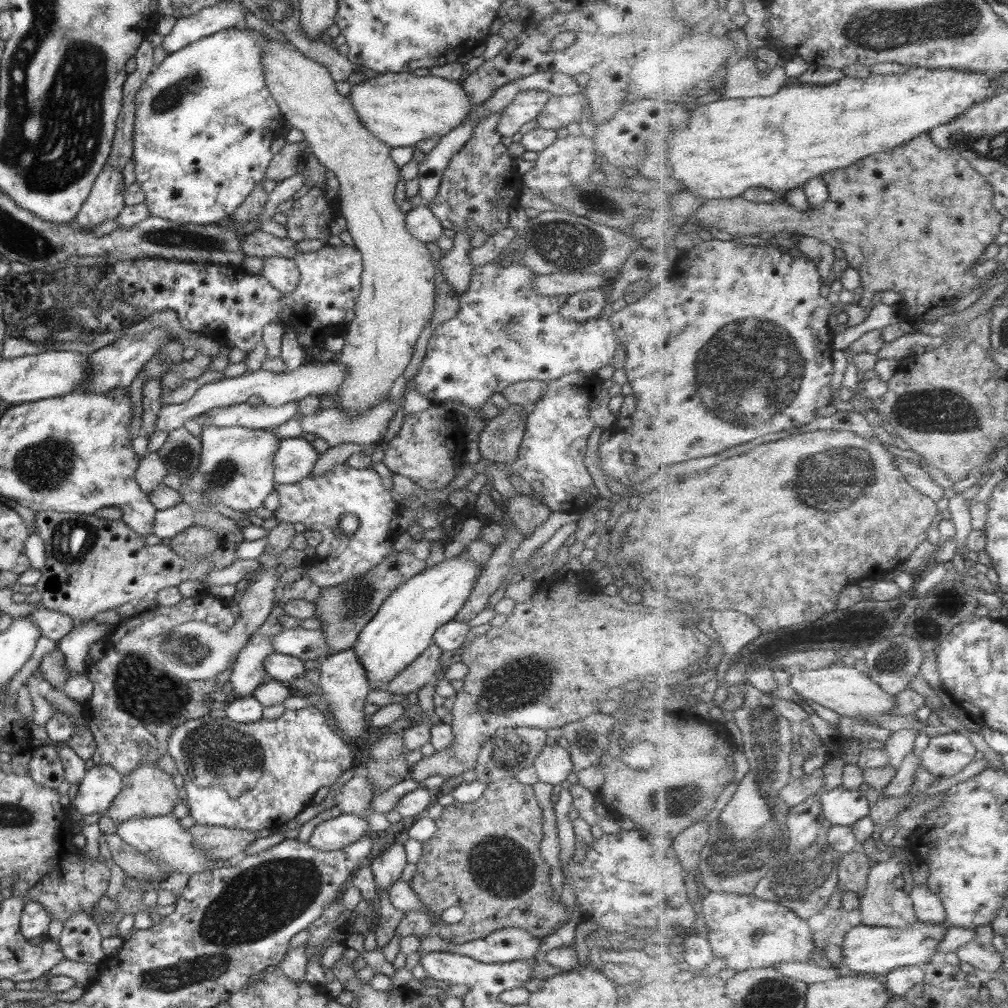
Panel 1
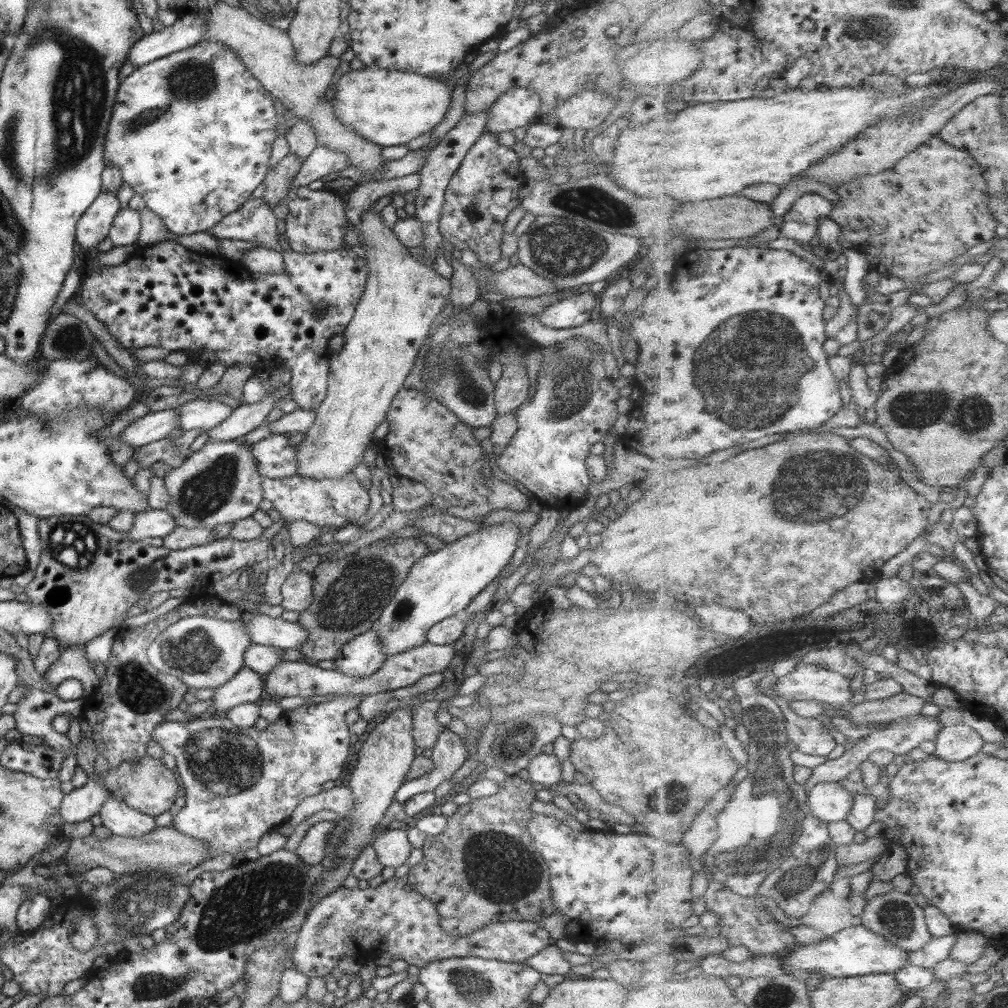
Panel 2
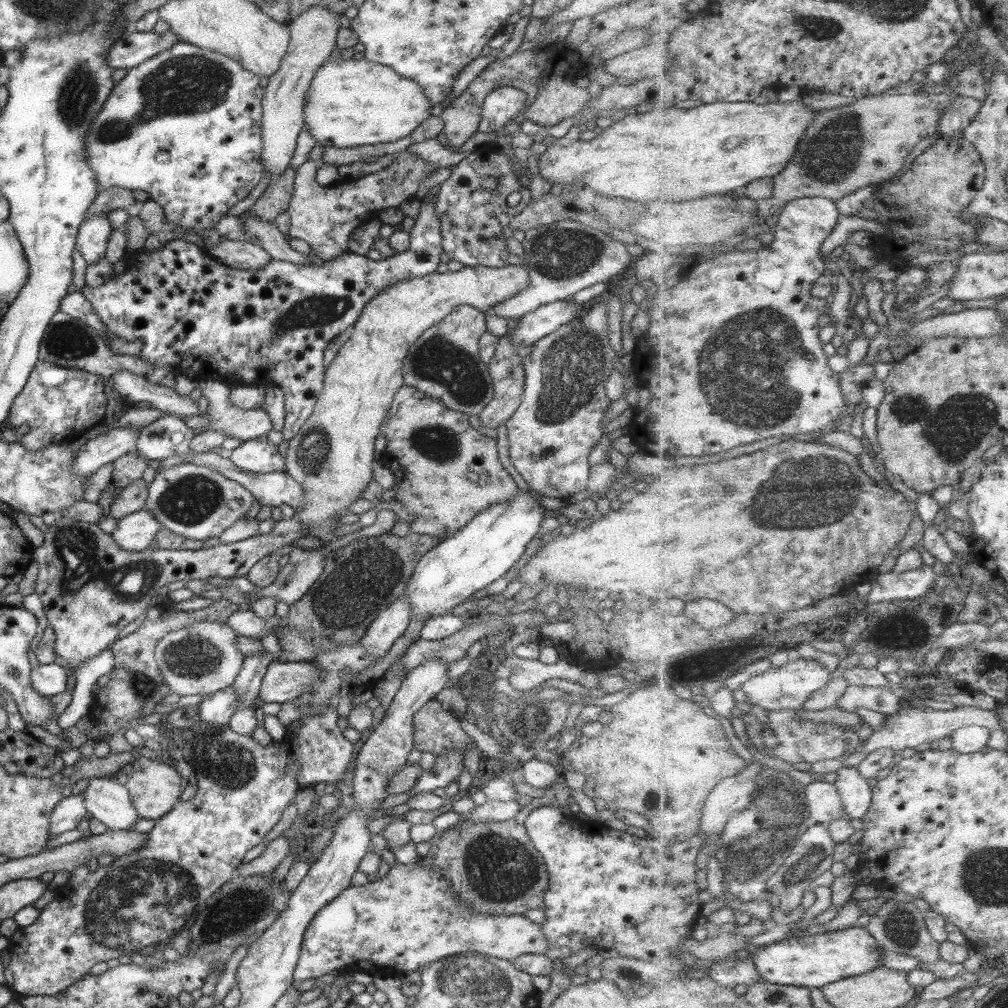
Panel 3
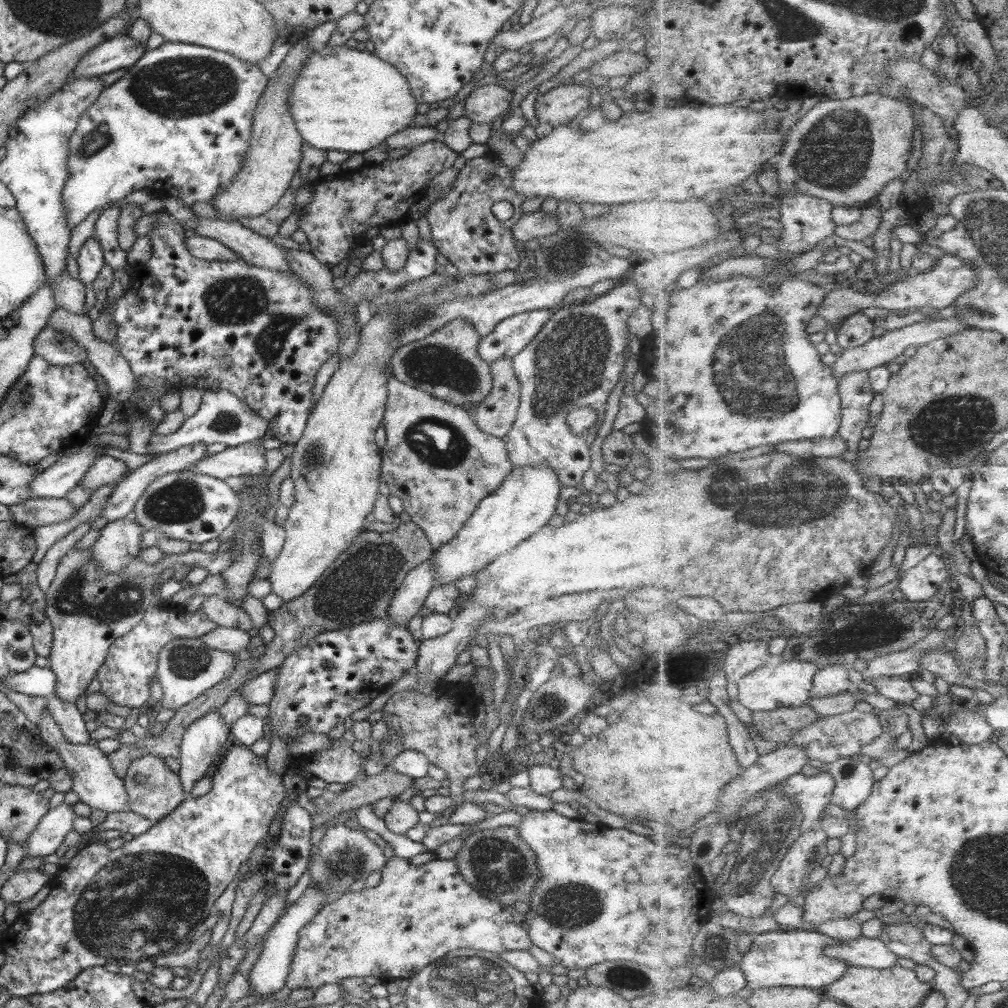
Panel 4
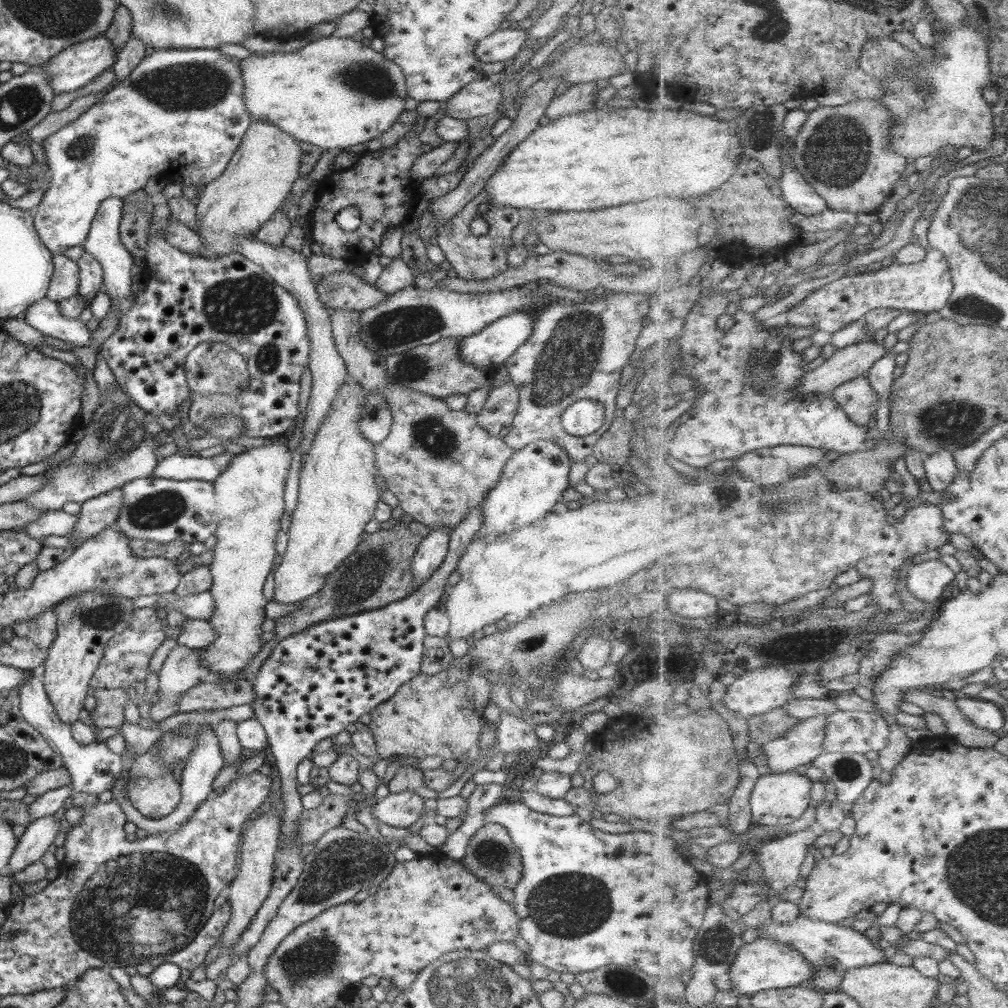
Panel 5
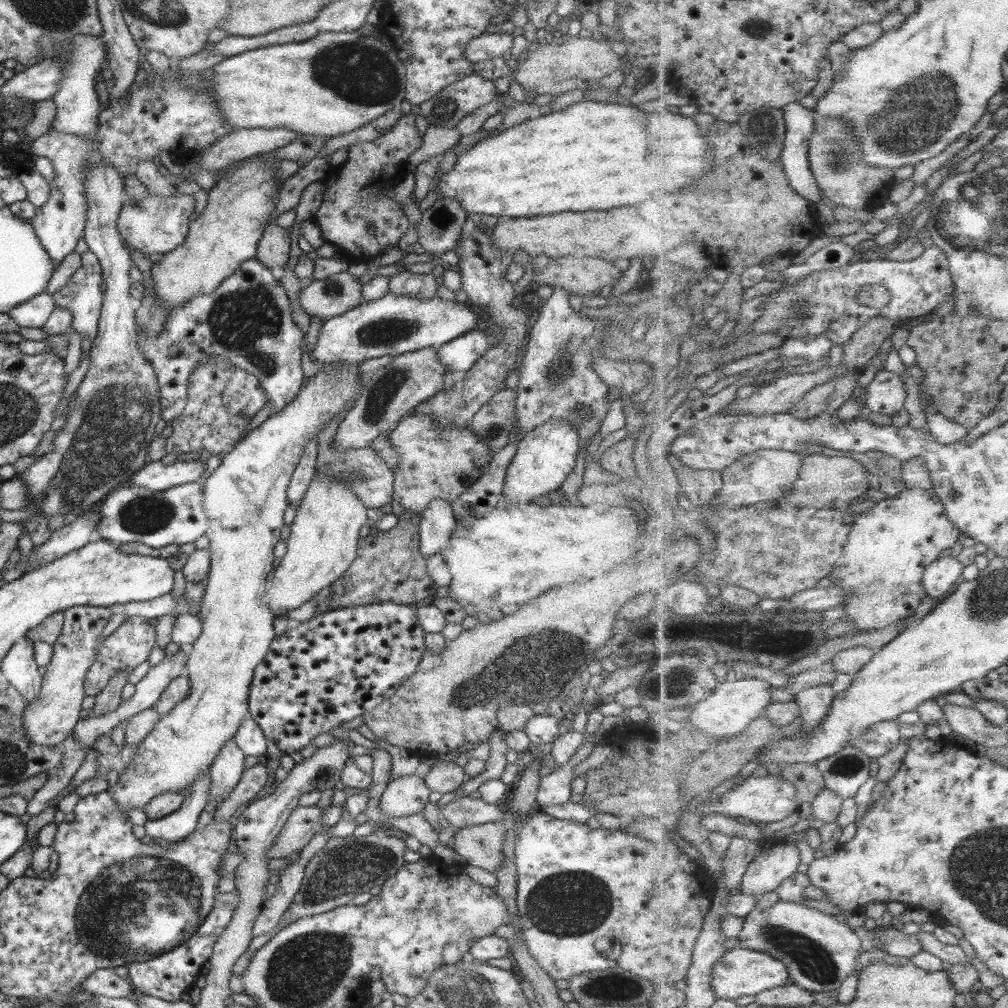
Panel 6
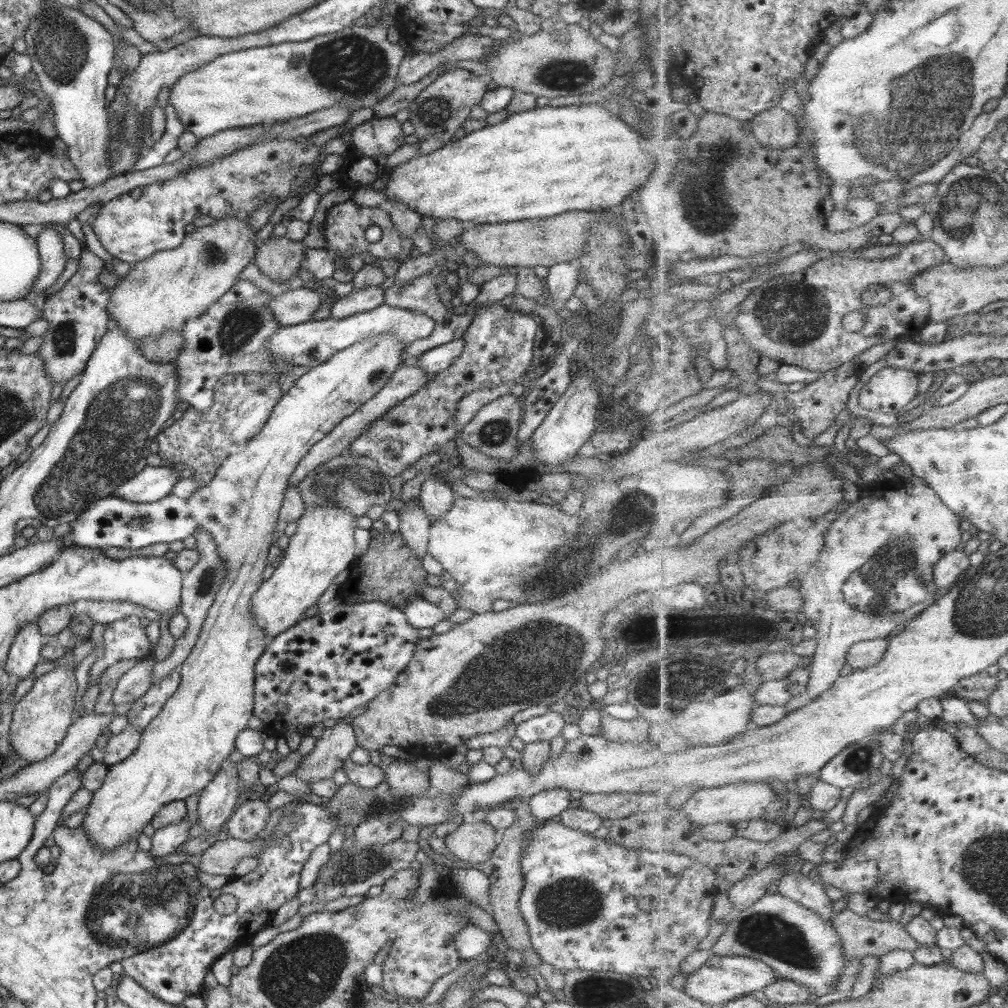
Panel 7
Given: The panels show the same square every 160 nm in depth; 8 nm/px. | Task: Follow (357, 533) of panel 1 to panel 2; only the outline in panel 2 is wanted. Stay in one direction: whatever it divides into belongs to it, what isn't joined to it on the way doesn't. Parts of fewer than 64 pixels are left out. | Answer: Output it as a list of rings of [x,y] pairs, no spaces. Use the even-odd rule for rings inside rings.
[[[351,471],[336,479],[305,478],[297,474],[287,478],[262,477],[261,490],[263,498],[271,502],[272,508],[279,512],[280,520],[285,524],[303,520],[317,527],[329,526],[335,531],[348,521],[360,527],[370,519],[365,514],[369,506],[368,488],[364,487]]]

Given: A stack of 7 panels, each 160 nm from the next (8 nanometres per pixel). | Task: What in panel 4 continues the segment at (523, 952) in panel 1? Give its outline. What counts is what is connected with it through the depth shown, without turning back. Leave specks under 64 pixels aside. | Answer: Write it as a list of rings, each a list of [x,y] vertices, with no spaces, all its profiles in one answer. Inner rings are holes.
[[[393,856],[386,860],[383,868],[381,868],[381,880],[372,888],[364,888],[359,891],[345,891],[338,899],[335,899],[327,904],[323,904],[318,910],[318,913],[309,920],[303,929],[299,930],[297,934],[297,943],[295,943],[295,950],[290,964],[290,969],[285,979],[285,986],[292,990],[297,988],[313,988],[317,989],[324,984],[339,984],[341,979],[349,977],[375,976],[380,980],[388,979],[410,979],[414,974],[417,974],[424,966],[433,962],[436,958],[441,958],[449,952],[458,952],[459,950],[474,950],[484,951],[501,955],[501,952],[513,950],[528,951],[531,948],[531,940],[527,934],[528,920],[527,916],[515,911],[511,906],[501,906],[499,903],[491,899],[483,898],[476,890],[467,885],[461,876],[457,867],[452,860],[431,860],[426,864],[414,866],[410,864],[407,859]]]

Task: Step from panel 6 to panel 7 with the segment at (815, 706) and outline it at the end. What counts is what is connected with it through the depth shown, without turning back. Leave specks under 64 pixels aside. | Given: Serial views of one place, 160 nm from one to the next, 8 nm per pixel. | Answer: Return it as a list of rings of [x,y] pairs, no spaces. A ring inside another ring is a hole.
[[[914,477],[915,486],[909,486],[909,488],[901,488],[901,490],[888,489],[883,491],[883,494],[879,496],[879,492],[875,494],[865,495],[863,494],[857,501],[850,504],[849,507],[841,512],[839,517],[832,521],[832,526],[828,532],[826,538],[826,549],[821,553],[820,559],[811,567],[811,570],[802,576],[801,586],[799,590],[804,594],[803,609],[801,612],[808,616],[808,620],[813,623],[813,627],[816,630],[815,638],[817,638],[817,644],[813,658],[811,659],[811,678],[809,689],[806,693],[801,693],[799,696],[793,697],[787,704],[785,704],[785,711],[790,713],[791,711],[803,708],[810,705],[817,697],[826,693],[838,678],[841,676],[841,668],[847,664],[847,653],[850,652],[851,646],[856,642],[863,642],[864,640],[871,640],[877,638],[888,637],[893,628],[897,630],[904,627],[907,622],[914,619],[919,613],[922,613],[925,609],[929,608],[933,604],[936,604],[936,600],[941,595],[941,590],[934,581],[934,566],[938,564],[947,553],[955,551],[955,548],[961,543],[961,517],[955,514],[954,510],[942,501],[942,498],[933,490],[921,477]]]

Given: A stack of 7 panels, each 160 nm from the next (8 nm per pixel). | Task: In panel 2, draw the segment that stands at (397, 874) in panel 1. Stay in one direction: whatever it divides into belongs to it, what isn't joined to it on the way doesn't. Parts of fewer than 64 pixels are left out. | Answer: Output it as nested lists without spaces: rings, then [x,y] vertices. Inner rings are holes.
[[[400,829],[383,831],[372,842],[377,862],[383,866],[383,869],[397,869],[406,862],[412,850],[406,832]]]

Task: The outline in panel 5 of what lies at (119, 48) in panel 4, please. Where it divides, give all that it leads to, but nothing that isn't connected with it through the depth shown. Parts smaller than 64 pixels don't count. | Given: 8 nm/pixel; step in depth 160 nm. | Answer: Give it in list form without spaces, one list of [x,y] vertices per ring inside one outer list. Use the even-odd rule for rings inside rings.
[[[101,35],[65,46],[45,62],[44,71],[50,76],[54,94],[73,92],[111,67],[115,59],[111,41]]]

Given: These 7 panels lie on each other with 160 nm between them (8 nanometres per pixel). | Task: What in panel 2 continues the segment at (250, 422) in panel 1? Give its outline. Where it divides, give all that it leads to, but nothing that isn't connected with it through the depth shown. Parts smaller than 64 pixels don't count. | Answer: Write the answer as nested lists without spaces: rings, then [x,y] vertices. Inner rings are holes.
[[[195,399],[173,408],[178,412],[178,427],[183,430],[201,428],[206,432],[221,424],[230,415],[233,408],[215,399]]]

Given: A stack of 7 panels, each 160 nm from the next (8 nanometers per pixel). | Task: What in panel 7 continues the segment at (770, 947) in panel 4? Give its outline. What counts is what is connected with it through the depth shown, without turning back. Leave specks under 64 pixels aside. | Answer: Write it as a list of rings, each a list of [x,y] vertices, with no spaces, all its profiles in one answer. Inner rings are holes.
[[[713,955],[697,971],[685,975],[680,983],[687,994],[713,1007],[747,996],[751,992],[757,992],[757,990],[762,991],[771,986],[778,978],[778,974],[771,966],[760,958],[742,955],[723,956],[721,958]]]

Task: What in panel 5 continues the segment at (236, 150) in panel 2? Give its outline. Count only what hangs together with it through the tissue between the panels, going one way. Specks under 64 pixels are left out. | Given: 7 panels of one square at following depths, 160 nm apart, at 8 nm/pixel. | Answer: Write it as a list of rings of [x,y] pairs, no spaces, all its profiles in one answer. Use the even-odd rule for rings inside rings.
[[[153,49],[151,54],[145,55],[138,62],[138,65],[131,70],[127,77],[111,86],[111,89],[100,96],[98,101],[92,104],[93,106],[83,112],[83,115],[44,138],[41,144],[49,168],[48,188],[32,213],[34,229],[45,248],[60,253],[66,248],[71,248],[71,246],[81,245],[102,200],[111,196],[120,199],[125,198],[128,194],[141,190],[151,176],[156,176],[162,185],[171,180],[180,181],[182,184],[191,184],[198,193],[209,182],[213,182],[225,170],[232,154],[238,149],[239,141],[245,129],[252,121],[249,114],[245,112],[245,106],[243,106],[244,82],[240,77],[240,61],[239,58],[221,54],[217,49]]]

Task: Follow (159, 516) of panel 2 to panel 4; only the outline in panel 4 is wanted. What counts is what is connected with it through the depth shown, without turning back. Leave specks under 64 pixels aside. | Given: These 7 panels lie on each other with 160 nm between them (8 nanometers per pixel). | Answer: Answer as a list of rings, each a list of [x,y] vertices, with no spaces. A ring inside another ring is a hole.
[[[131,516],[106,523],[97,540],[87,548],[92,554],[92,561],[104,573],[119,572],[137,558],[143,531],[144,528]]]

